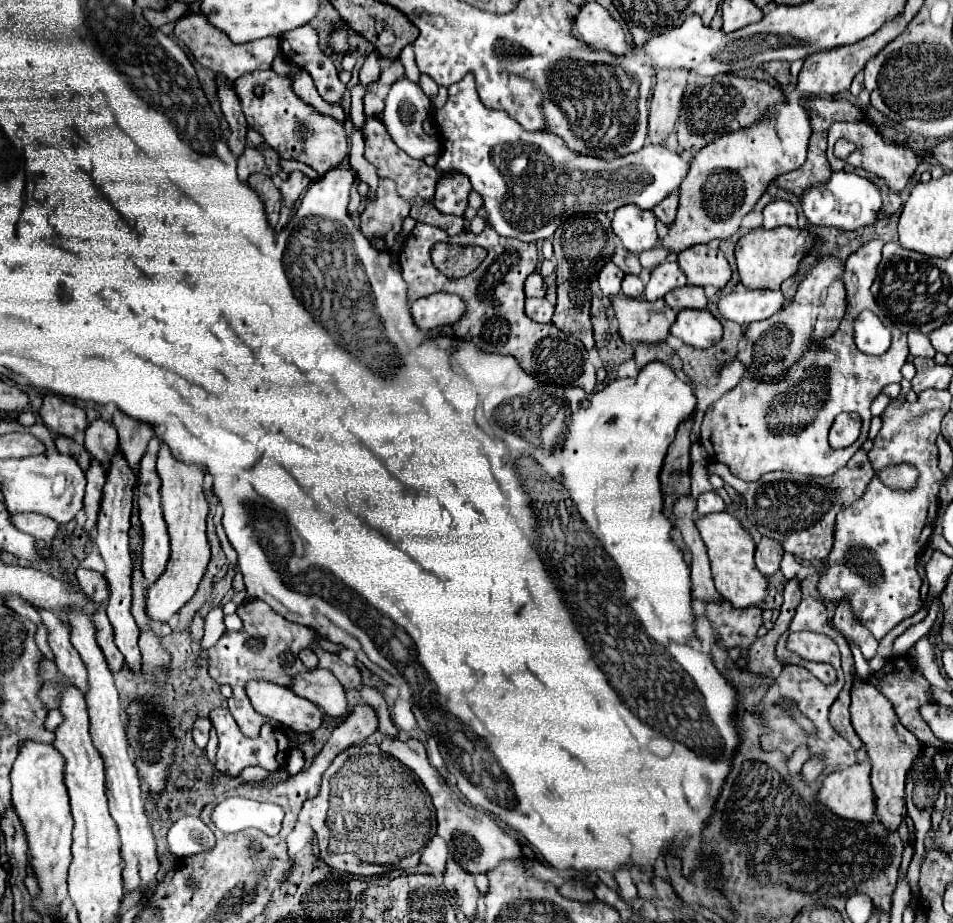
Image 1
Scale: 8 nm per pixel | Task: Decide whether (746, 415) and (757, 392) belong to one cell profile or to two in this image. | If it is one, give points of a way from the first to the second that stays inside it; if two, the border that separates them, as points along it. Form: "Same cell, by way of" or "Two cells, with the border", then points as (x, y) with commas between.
Same cell, by way of (761, 404)

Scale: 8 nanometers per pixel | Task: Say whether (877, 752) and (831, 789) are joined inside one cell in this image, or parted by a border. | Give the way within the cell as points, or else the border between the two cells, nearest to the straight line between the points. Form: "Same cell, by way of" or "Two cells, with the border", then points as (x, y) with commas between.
Two cells, with the border (868, 760), (871, 764), (870, 782), (874, 793), (876, 813), (875, 817)

